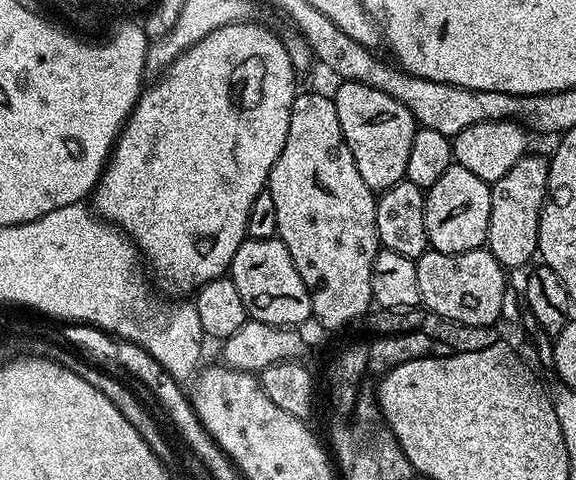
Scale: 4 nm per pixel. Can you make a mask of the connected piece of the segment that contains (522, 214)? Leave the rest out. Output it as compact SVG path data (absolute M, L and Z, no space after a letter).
M525 153L521 159L518 160L511 169L499 179L497 183L491 184L492 196L490 197L490 225L488 226L488 241L486 244L487 250L491 251L493 257L499 261L501 267L505 269L511 269L511 267L520 267L523 263L528 263L537 254L538 248L540 246L540 214L544 208L544 203L548 199L548 164L549 160L544 159L540 155L532 155L533 153Z

